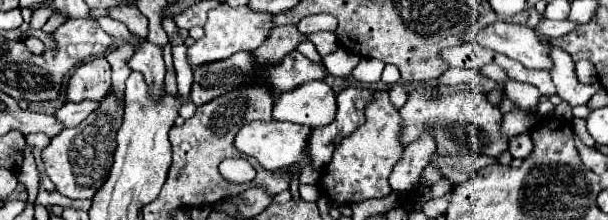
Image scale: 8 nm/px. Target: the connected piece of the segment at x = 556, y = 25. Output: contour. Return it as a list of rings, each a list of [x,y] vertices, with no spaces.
[[[542,19],[538,25],[536,25],[536,35],[540,37],[562,37],[566,33],[570,33],[572,29],[576,29],[578,25],[576,23],[570,23],[570,21],[550,21],[550,19]]]

